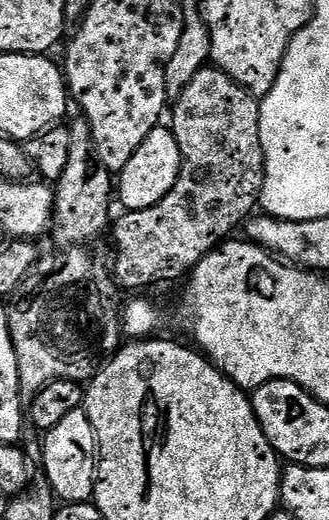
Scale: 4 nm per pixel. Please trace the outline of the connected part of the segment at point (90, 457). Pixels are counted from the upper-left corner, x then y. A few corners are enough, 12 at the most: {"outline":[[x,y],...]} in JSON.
{"outline":[[82,408],[42,437],[43,472],[63,504],[95,495],[95,431]]}

